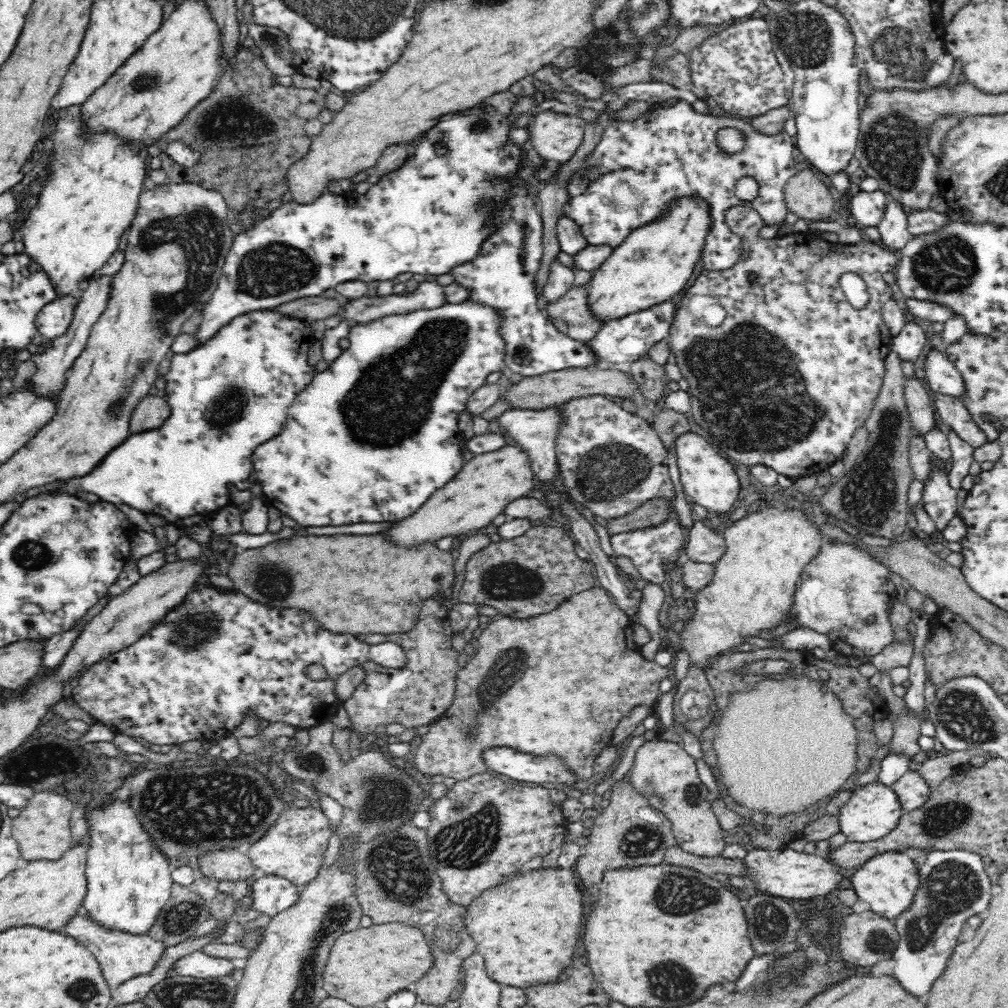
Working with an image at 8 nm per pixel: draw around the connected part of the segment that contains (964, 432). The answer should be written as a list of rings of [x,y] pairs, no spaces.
[[[934,391],[933,406],[936,408],[938,418],[946,425],[946,428],[954,429],[958,436],[961,436],[964,441],[970,443],[974,448],[987,443],[987,436],[974,422],[961,397]]]

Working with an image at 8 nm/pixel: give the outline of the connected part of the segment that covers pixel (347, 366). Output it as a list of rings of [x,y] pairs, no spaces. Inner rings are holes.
[[[474,301],[446,303],[444,306],[428,310],[417,310],[406,314],[388,315],[378,320],[360,324],[349,330],[349,347],[335,358],[329,367],[314,376],[314,382],[298,394],[298,400],[290,406],[286,430],[278,436],[270,438],[254,449],[254,474],[258,476],[264,503],[268,507],[278,508],[282,514],[292,516],[300,526],[342,526],[356,522],[396,522],[412,516],[436,490],[446,486],[463,468],[462,452],[466,447],[464,433],[458,427],[460,412],[466,411],[466,402],[470,394],[474,394],[486,383],[486,377],[492,372],[507,372],[504,352],[506,343],[500,335],[504,315],[496,309]]]

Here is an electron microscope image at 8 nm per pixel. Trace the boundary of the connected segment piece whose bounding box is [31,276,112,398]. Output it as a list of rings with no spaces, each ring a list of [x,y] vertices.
[[[112,276],[91,278],[78,294],[78,302],[74,308],[74,318],[66,330],[66,334],[52,339],[39,349],[32,349],[31,359],[36,365],[36,372],[31,375],[33,393],[38,397],[48,398],[61,393],[66,384],[66,374],[80,353],[86,348],[87,340],[94,323],[105,311],[111,289]]]

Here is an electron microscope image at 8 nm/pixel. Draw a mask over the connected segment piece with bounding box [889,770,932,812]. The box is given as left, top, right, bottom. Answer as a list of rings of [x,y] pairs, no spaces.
[[[917,770],[904,772],[902,778],[899,778],[889,787],[898,795],[904,812],[920,808],[928,800],[932,791]]]

